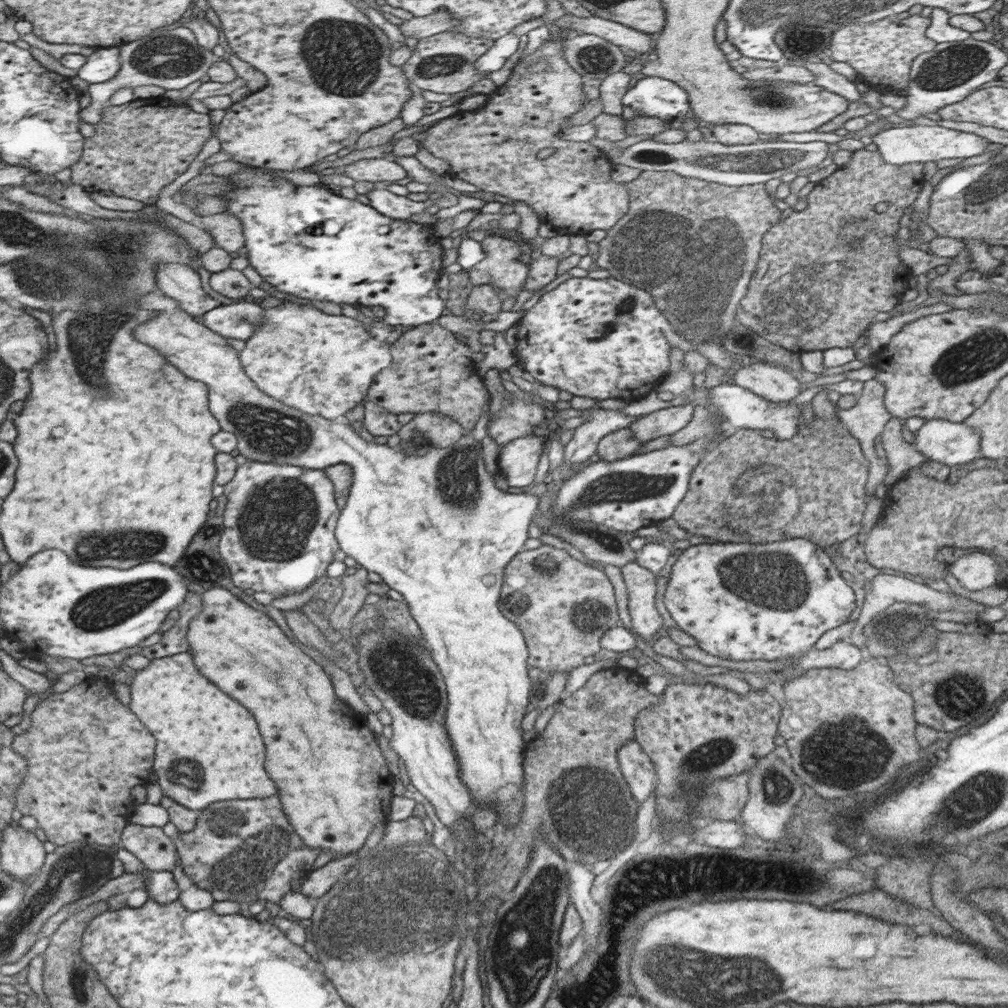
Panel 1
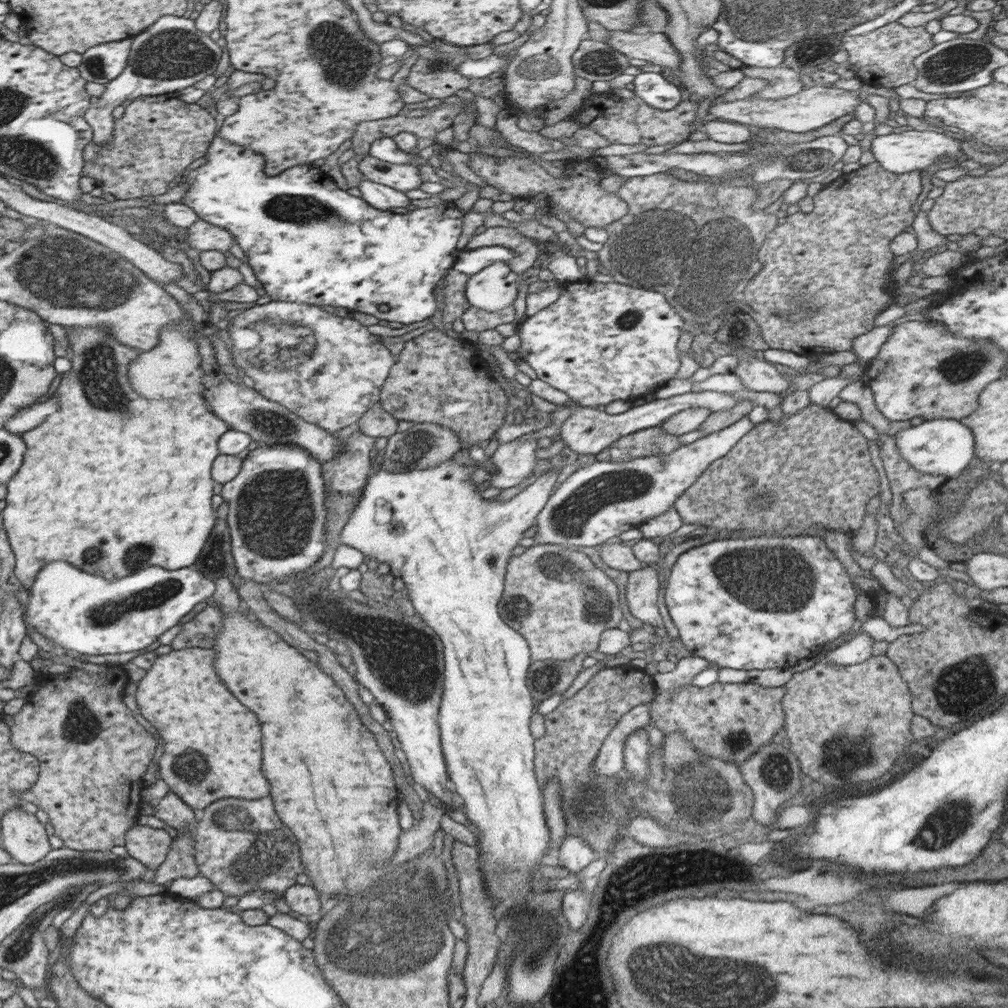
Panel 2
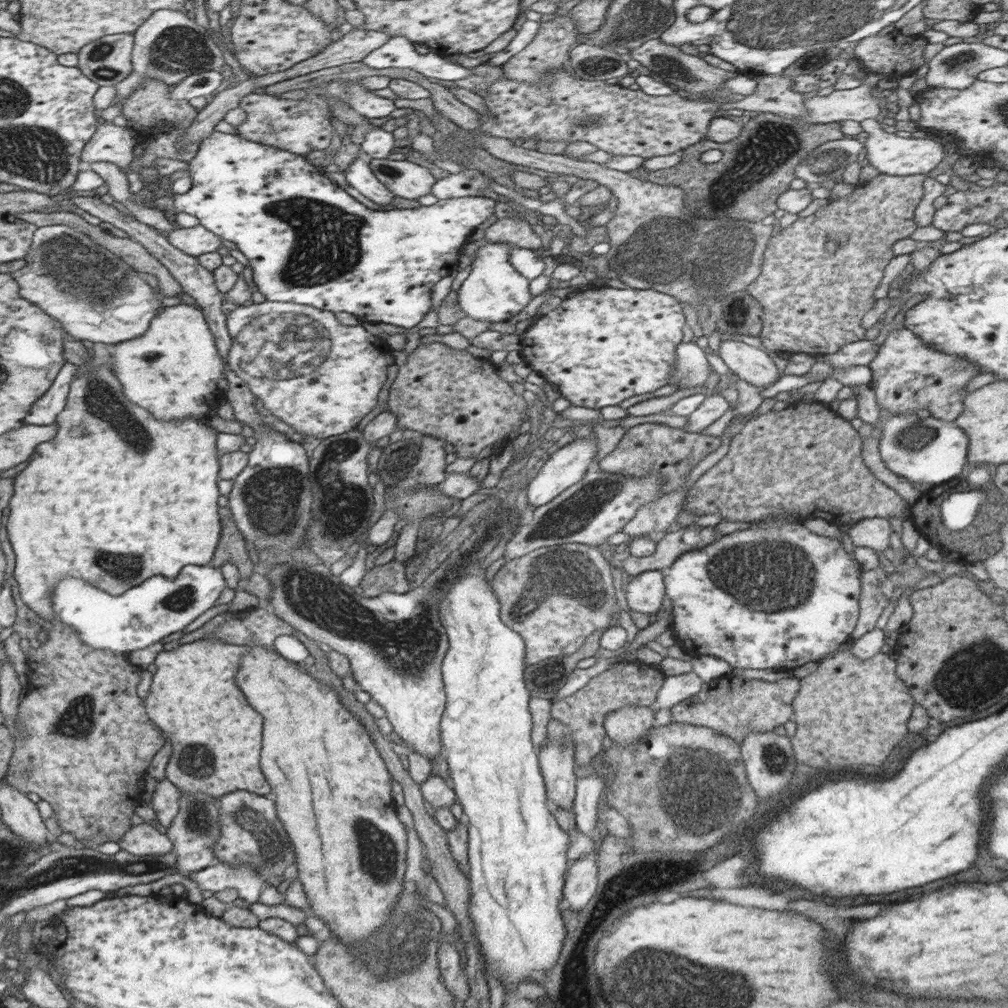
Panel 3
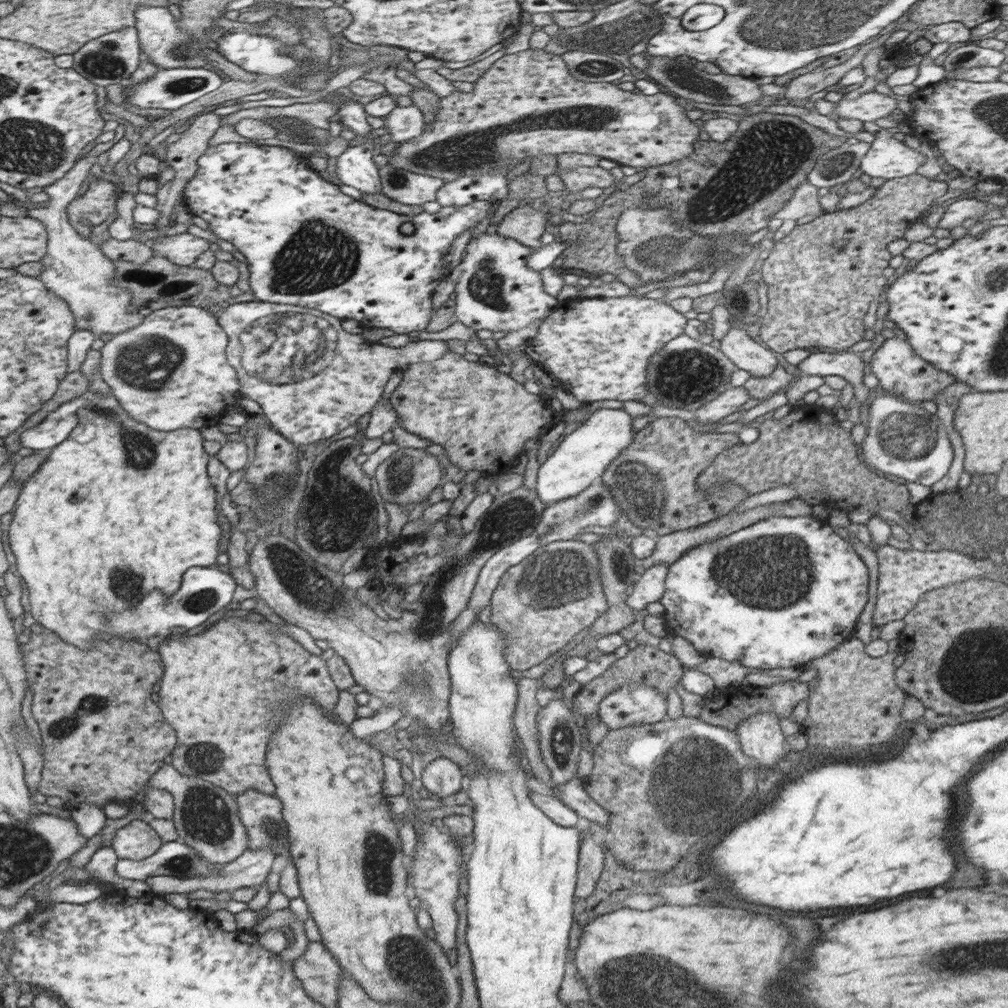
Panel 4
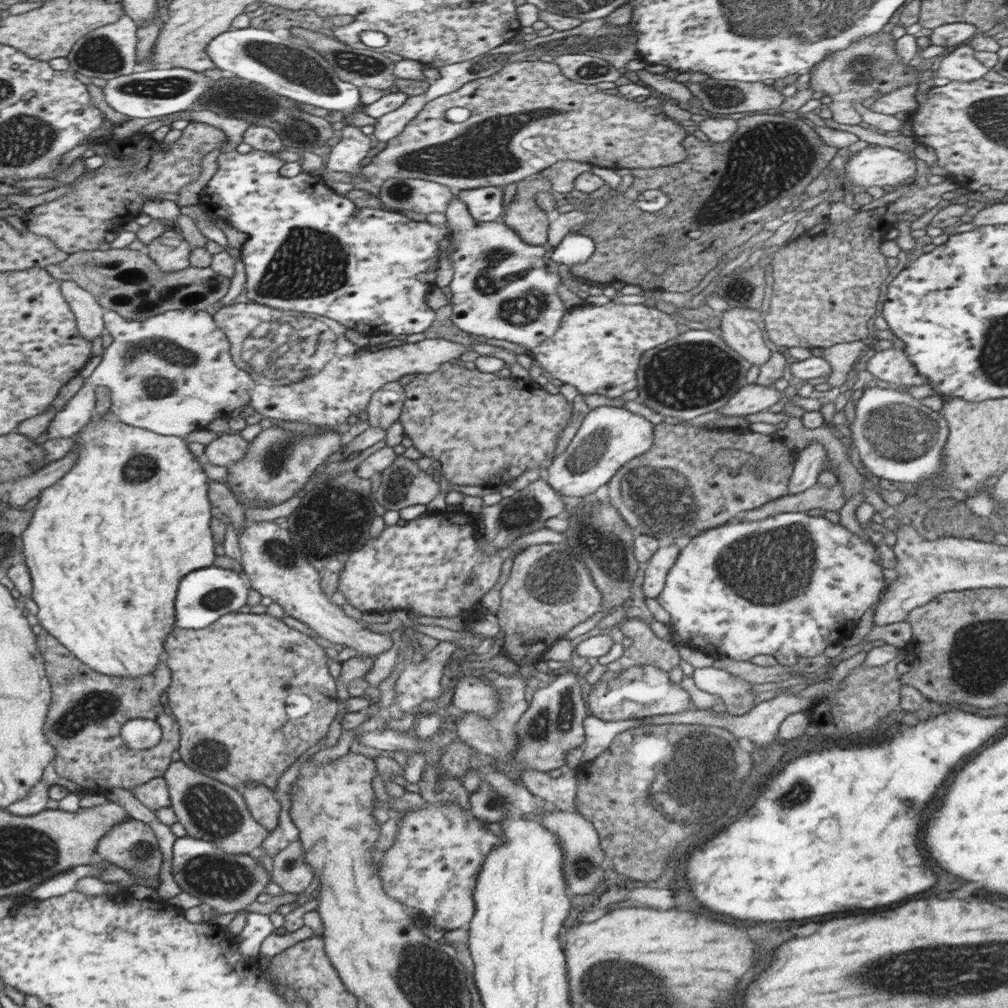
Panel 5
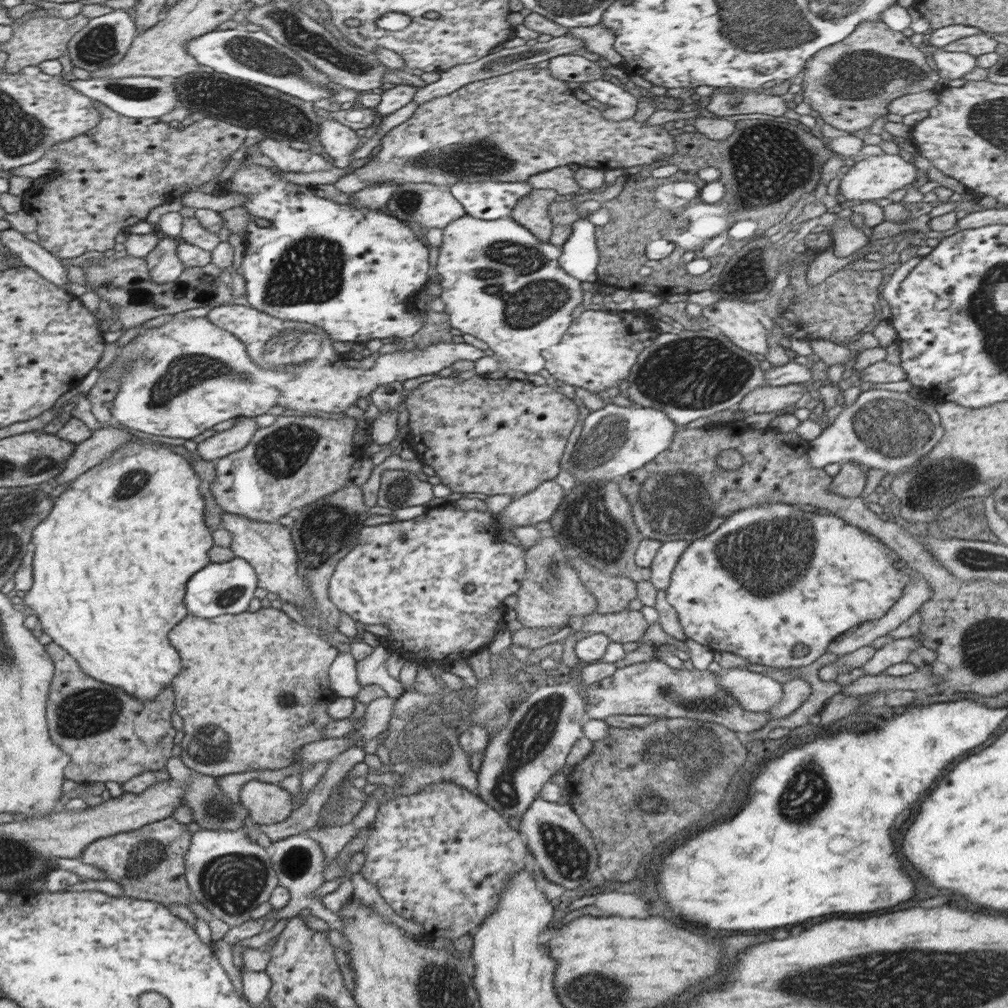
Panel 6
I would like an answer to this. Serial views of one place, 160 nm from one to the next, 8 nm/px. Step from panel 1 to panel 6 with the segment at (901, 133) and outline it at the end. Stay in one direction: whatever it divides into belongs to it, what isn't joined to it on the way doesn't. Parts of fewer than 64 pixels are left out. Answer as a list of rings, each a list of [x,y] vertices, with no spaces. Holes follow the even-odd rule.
[[[883,153],[881,156],[861,156],[849,163],[848,172],[842,174],[839,197],[844,201],[878,201],[887,198],[896,190],[905,189],[916,183],[917,168],[910,163],[905,154],[892,156]]]

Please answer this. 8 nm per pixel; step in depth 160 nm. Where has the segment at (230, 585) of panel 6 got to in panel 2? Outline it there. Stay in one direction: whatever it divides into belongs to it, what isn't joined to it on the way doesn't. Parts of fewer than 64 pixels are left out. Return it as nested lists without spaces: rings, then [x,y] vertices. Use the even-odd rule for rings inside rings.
[[[55,560],[42,567],[34,584],[28,588],[28,605],[23,612],[22,620],[26,628],[32,626],[44,638],[80,655],[122,654],[142,650],[158,641],[158,637],[178,625],[182,617],[192,611],[197,604],[212,598],[214,591],[216,591],[215,579],[208,578],[194,566],[180,568],[176,572],[160,566],[150,566],[142,572],[135,572],[120,580],[108,582],[100,576],[92,576],[78,568],[72,568],[63,560]]]

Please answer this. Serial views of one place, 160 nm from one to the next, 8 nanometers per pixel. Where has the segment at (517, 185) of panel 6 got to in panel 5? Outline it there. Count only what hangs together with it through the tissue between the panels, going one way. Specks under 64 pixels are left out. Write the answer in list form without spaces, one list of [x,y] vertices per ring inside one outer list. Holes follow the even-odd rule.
[[[499,187],[462,190],[456,196],[466,204],[469,213],[477,221],[496,221],[505,212],[502,206],[503,190]]]

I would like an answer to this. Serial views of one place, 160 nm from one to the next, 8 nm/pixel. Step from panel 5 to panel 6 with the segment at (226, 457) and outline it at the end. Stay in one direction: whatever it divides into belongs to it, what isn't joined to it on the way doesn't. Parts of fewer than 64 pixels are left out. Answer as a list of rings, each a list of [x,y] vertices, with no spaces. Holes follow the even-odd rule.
[[[238,417],[234,425],[227,430],[199,442],[196,452],[202,459],[212,461],[242,450],[253,439],[259,429],[254,417]]]

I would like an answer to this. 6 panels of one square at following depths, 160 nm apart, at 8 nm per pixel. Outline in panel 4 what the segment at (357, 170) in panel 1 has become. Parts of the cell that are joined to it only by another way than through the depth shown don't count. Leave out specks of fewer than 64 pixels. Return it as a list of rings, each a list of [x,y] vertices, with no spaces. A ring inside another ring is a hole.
[[[388,164],[379,168],[382,193],[386,197],[410,206],[423,206],[436,201],[436,193],[444,182],[434,176],[412,173]]]

